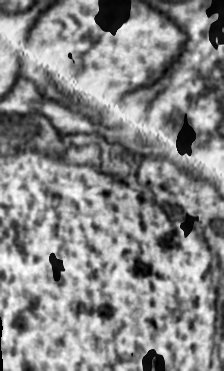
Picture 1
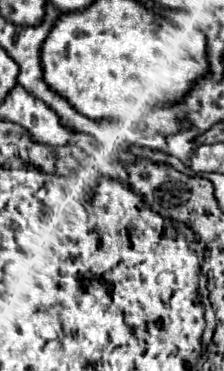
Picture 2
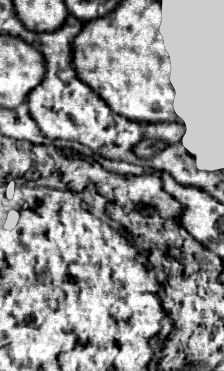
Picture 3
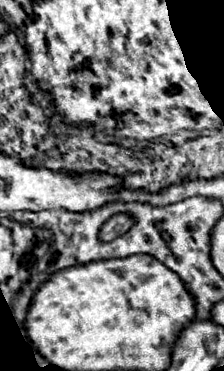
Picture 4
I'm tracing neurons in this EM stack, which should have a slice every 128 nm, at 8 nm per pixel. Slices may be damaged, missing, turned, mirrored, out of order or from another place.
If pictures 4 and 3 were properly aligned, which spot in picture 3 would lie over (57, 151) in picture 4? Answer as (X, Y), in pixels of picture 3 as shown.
(147, 240)

